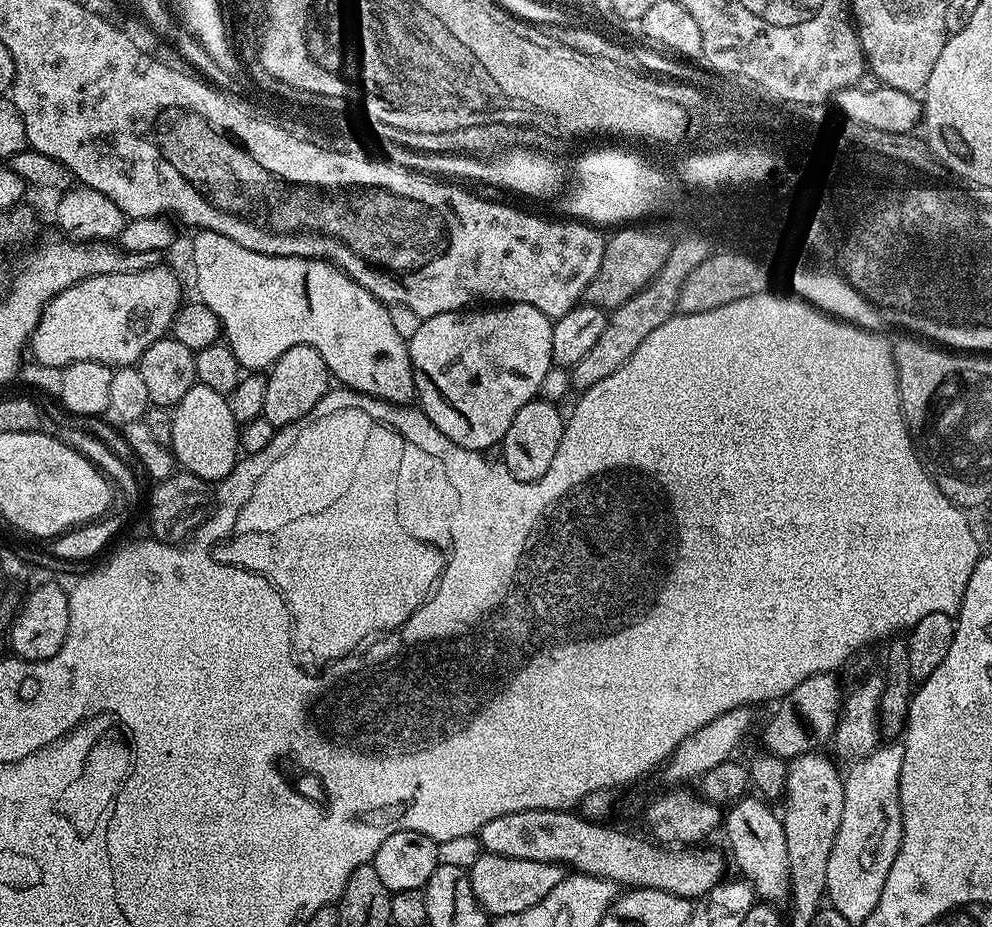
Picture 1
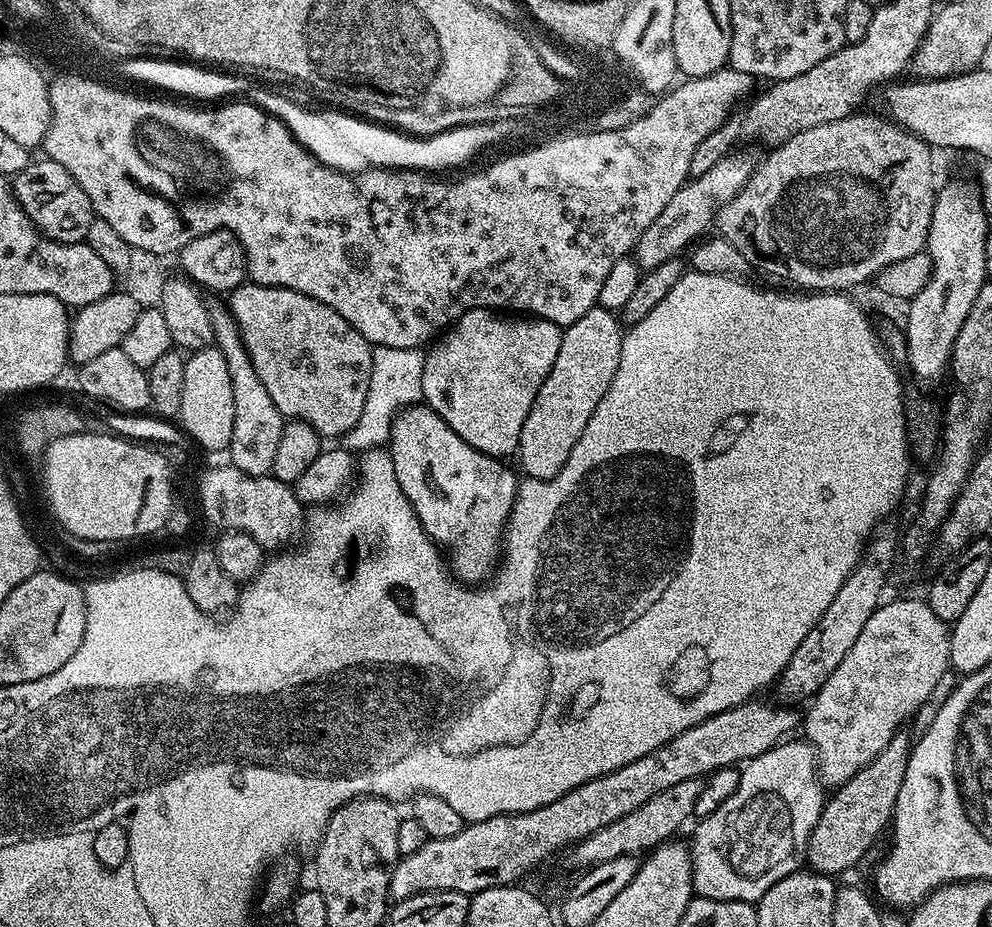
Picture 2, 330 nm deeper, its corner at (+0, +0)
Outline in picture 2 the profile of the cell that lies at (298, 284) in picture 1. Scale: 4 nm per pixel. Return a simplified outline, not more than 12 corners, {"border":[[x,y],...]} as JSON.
{"border":[[423,402],[392,423],[398,486],[452,575],[487,581],[518,476]]}

